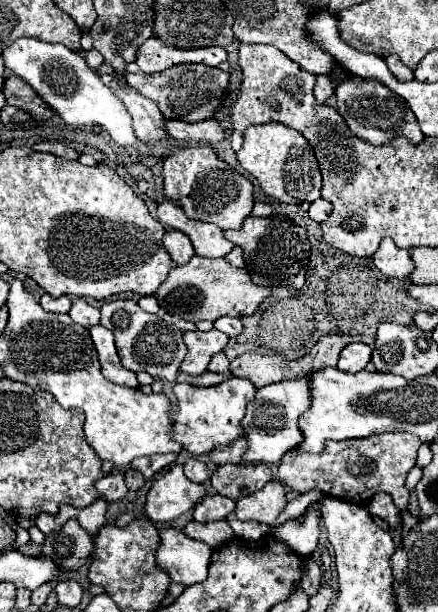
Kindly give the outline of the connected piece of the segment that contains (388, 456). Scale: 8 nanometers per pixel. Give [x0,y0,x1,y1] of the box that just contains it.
[279,432,421,510]

